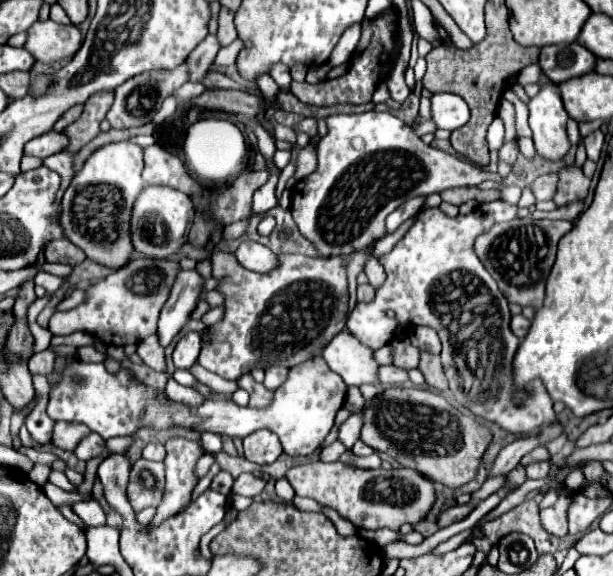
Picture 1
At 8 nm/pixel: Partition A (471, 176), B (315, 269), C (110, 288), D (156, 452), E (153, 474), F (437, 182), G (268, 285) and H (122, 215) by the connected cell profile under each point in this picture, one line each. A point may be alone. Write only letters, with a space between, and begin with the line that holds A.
A F
B G
C
D
E
H

